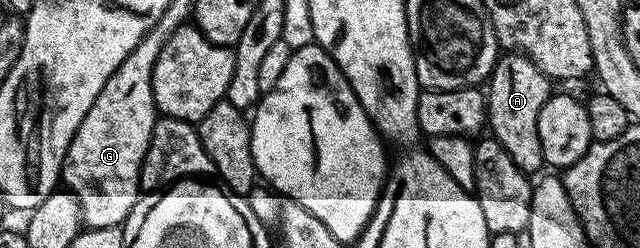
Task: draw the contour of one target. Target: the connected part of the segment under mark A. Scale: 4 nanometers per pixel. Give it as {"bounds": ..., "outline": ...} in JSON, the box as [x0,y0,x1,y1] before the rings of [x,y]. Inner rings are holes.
{"bounds":[486,53,553,176],"outline":[[[503,53],[495,62],[495,68],[491,70],[489,86],[486,88],[487,100],[486,126],[491,127],[490,134],[513,157],[513,165],[521,169],[528,176],[534,176],[534,171],[542,172],[545,164],[543,150],[541,149],[541,137],[537,133],[537,117],[541,117],[541,109],[545,101],[553,94],[552,80],[548,79],[537,65],[522,53]]]}

